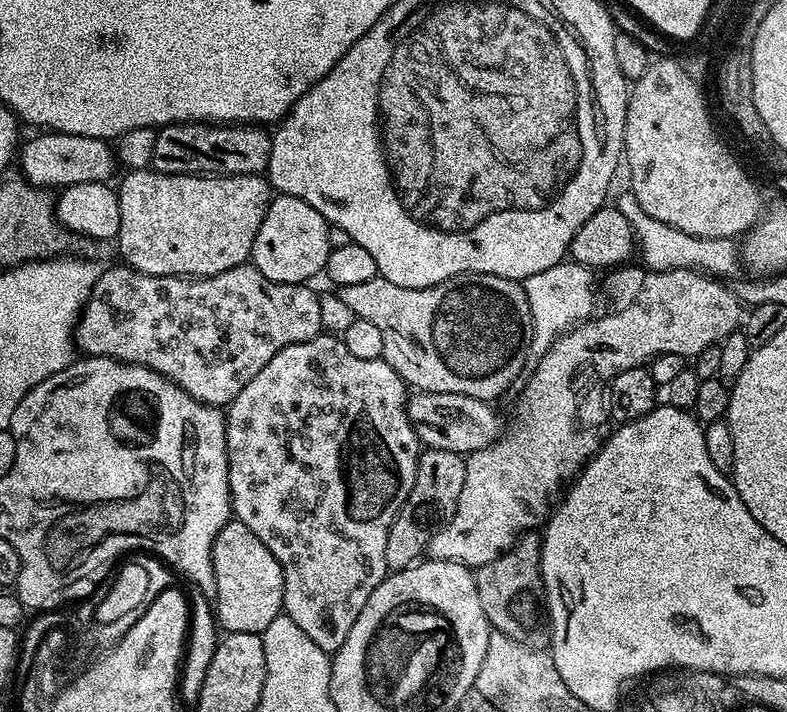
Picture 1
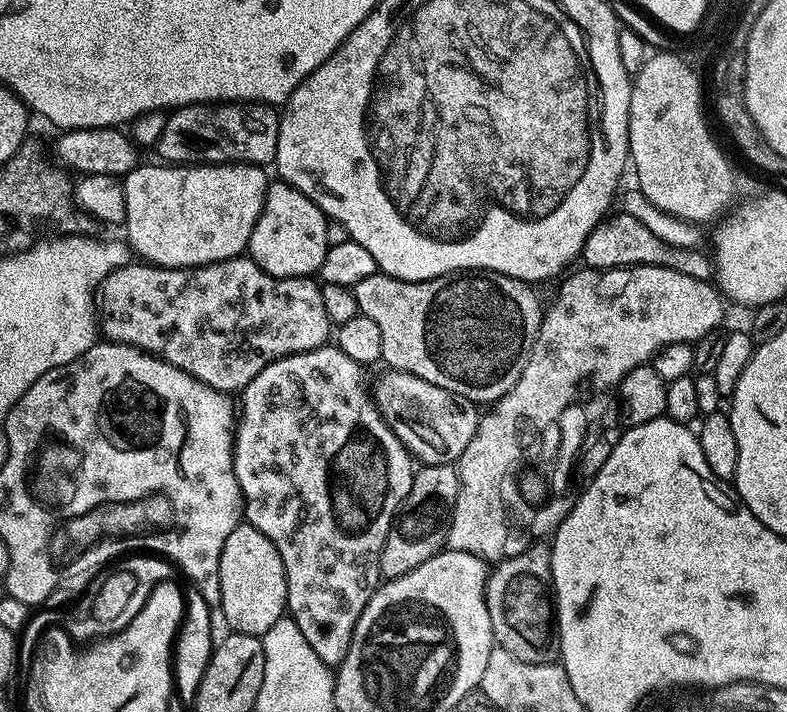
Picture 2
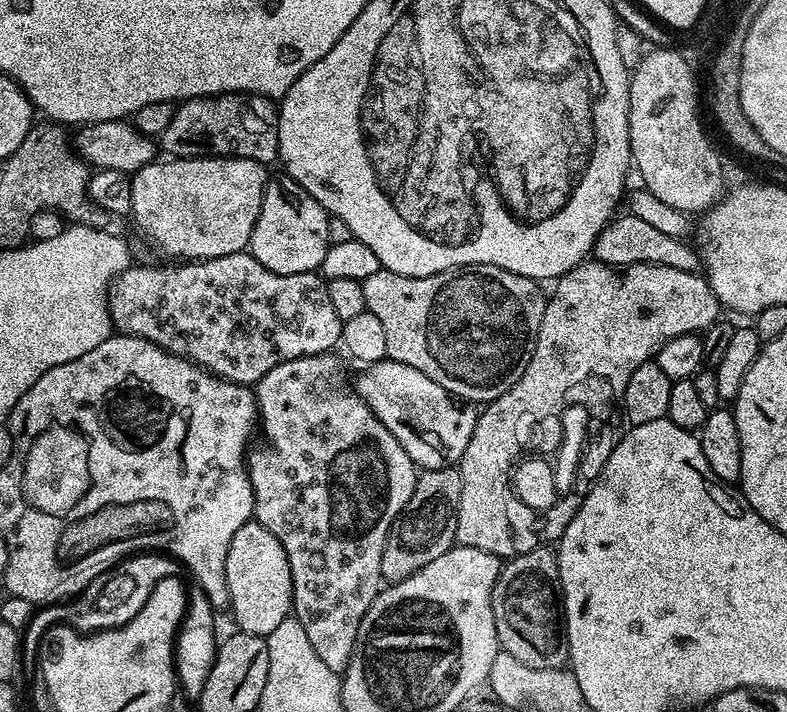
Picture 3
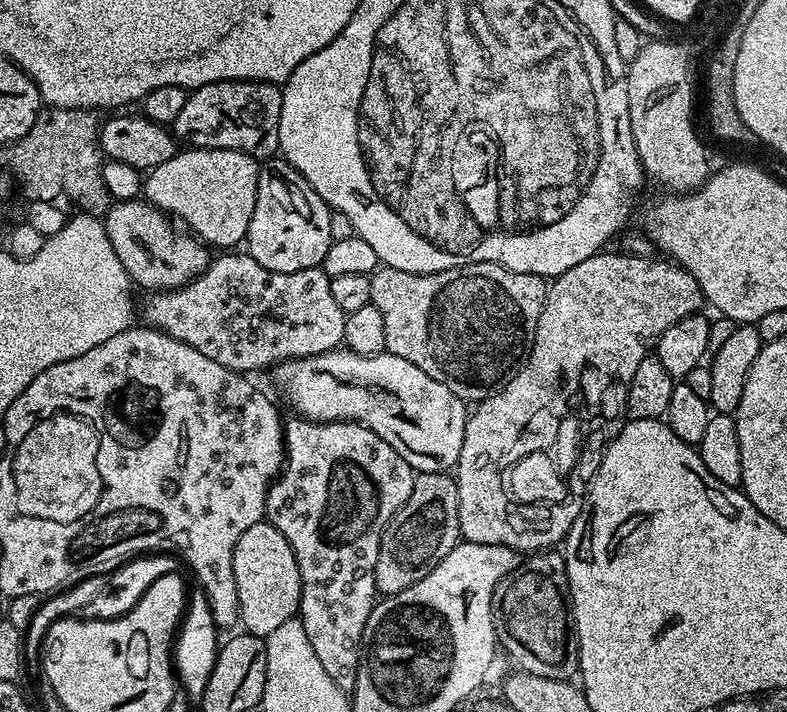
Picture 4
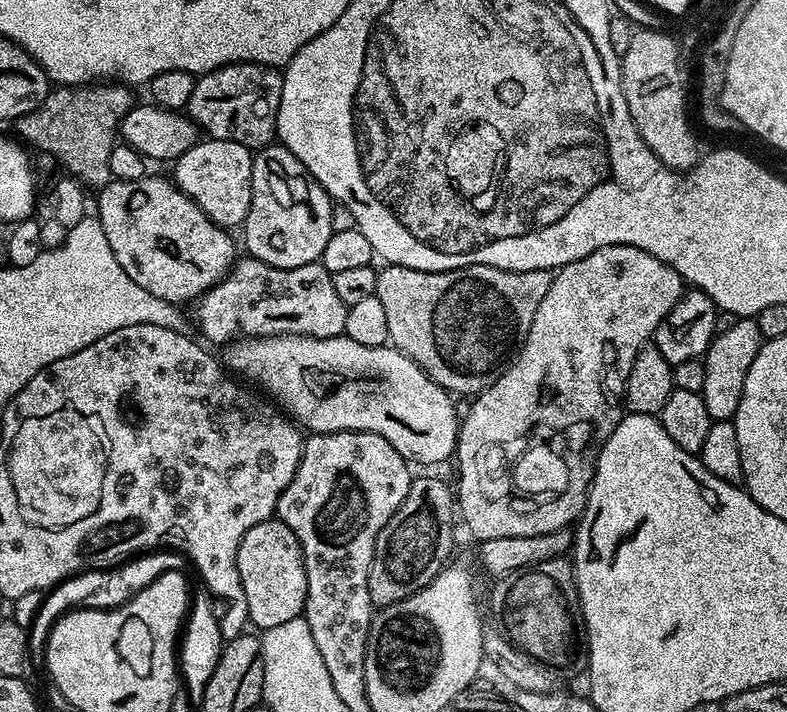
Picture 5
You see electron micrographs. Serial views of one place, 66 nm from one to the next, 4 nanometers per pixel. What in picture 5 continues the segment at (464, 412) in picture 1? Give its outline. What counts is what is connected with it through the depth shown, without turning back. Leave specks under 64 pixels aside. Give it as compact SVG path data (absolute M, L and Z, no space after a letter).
M345 335L321 340L312 336L253 336L232 341L223 352L222 363L229 373L245 376L240 378L249 385L257 384L252 386L275 401L301 429L309 428L309 433L373 432L386 438L400 457L413 465L440 464L453 459L456 437L460 434L453 397L435 384L405 352L391 346L361 346Z

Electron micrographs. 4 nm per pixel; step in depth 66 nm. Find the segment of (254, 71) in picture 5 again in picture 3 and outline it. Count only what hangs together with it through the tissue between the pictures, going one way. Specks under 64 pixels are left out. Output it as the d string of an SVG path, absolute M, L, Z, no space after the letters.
M227 92L221 96L195 96L192 100L183 101L176 108L174 118L170 118L170 126L166 126L166 130L158 138L158 144L161 149L164 148L169 157L187 158L189 156L237 156L238 158L250 158L256 160L259 164L265 166L271 165L271 160L275 161L280 154L278 146L278 118L280 117L280 109L269 97L257 96L255 92Z

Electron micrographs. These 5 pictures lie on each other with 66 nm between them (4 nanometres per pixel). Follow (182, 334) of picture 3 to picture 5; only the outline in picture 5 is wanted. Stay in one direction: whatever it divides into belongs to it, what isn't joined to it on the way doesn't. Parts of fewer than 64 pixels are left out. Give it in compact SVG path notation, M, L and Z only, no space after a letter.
M251 258L237 259L229 272L195 301L194 308L195 327L200 327L209 345L219 346L253 336L312 336L318 340L343 336L348 313L334 290L332 273L323 264L275 268Z

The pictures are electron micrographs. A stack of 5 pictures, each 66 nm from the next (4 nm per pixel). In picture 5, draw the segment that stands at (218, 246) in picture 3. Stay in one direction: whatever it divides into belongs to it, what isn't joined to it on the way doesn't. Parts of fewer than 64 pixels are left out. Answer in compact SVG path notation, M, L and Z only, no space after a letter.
M197 139L196 145L174 161L174 183L221 228L239 229L250 210L253 155L253 149L242 146L242 142Z

